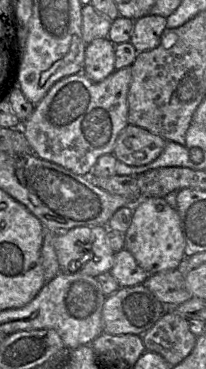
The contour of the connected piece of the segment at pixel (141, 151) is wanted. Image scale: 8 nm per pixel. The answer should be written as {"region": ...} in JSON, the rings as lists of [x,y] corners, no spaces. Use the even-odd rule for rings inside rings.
{"region":[[[128,123],[118,135],[112,153],[129,166],[143,166],[154,161],[166,143],[164,138]]]}

